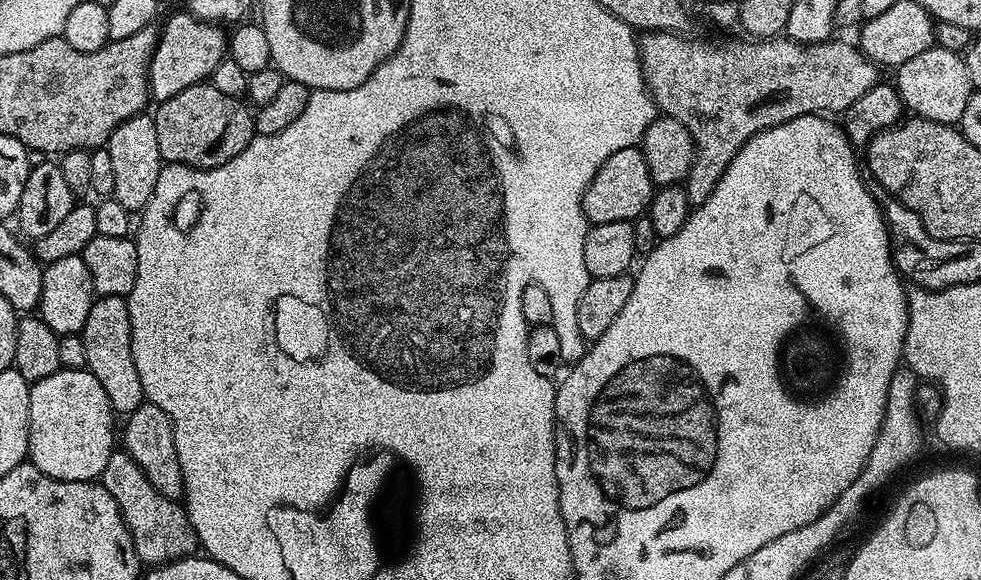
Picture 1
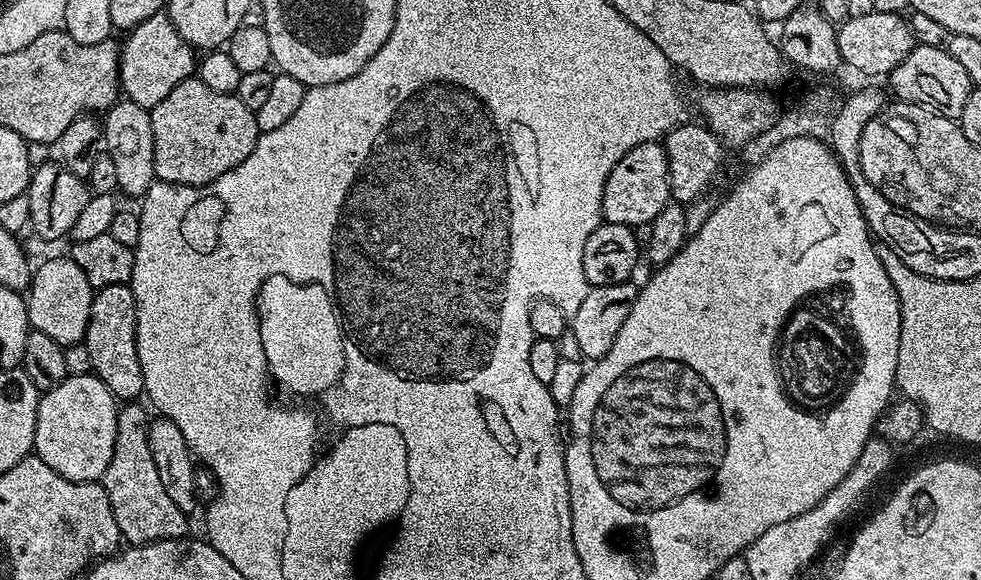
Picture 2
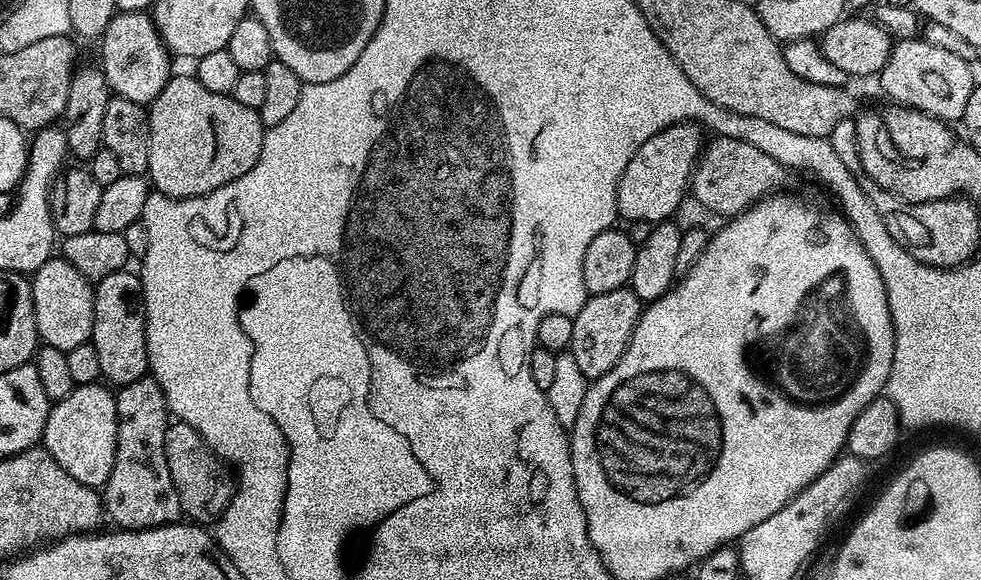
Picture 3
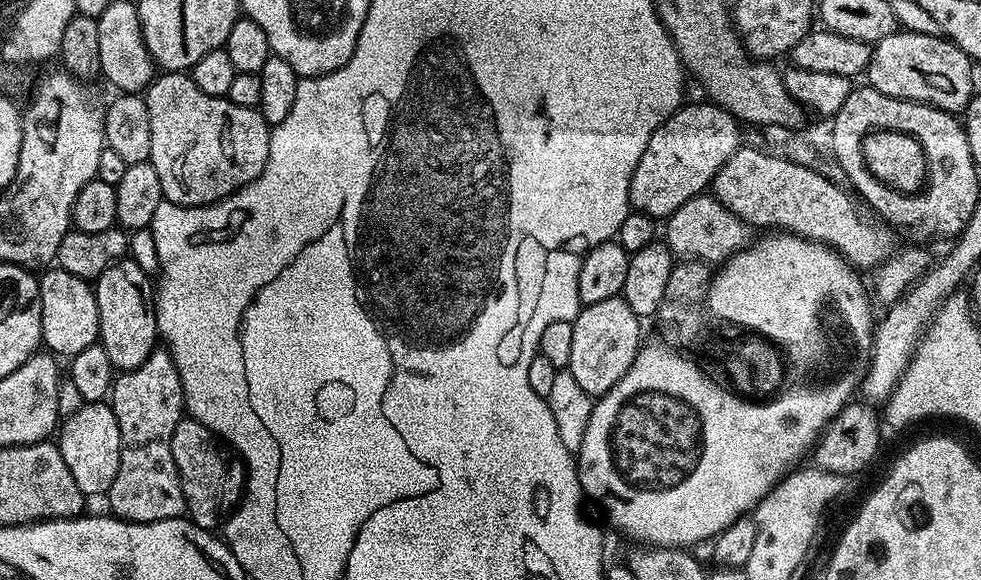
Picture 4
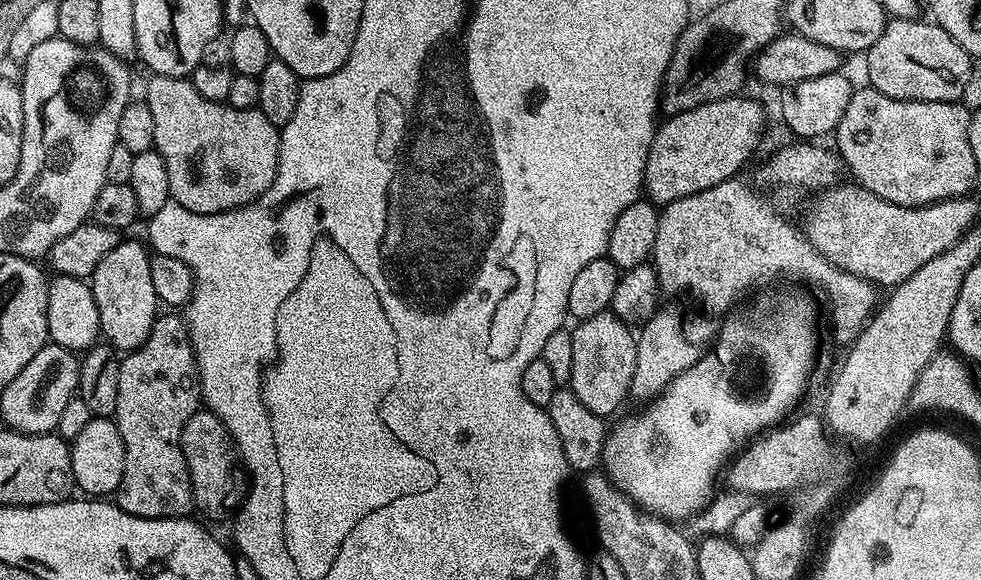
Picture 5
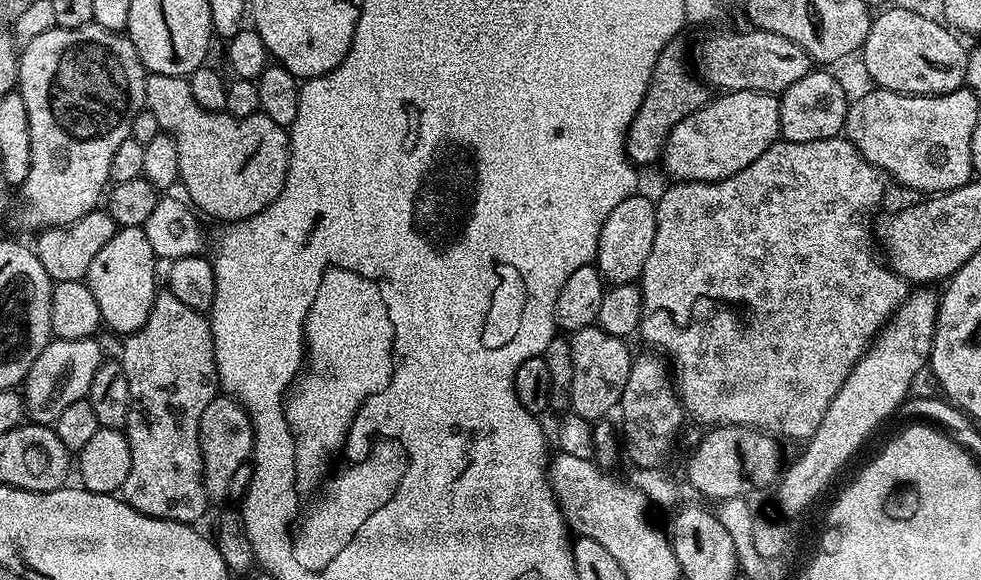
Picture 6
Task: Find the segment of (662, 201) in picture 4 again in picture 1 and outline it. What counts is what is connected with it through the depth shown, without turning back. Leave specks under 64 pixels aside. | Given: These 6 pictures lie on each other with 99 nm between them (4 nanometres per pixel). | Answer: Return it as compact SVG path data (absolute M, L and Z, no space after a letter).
M639 147L618 150L618 154L610 154L610 158L602 162L598 174L594 174L583 198L584 217L589 225L634 221L647 213L653 195L654 185L643 152Z

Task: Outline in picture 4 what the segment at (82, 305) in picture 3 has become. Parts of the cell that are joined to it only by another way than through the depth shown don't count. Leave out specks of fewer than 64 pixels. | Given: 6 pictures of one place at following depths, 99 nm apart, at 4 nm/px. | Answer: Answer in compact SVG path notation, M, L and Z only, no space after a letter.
M59 266L41 271L38 279L42 314L40 338L43 347L57 357L71 358L77 356L82 350L86 350L86 346L97 343L100 338L100 319L95 287L89 281L78 278Z

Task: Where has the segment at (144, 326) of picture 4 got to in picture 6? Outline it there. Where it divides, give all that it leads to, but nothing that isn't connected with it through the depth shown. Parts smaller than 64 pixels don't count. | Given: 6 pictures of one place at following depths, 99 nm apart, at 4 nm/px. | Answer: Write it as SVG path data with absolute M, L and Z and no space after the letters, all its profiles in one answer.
M117 227L114 238L110 238L106 246L102 246L102 251L94 257L94 262L90 262L86 283L90 294L94 294L94 302L98 302L100 319L107 327L109 324L114 331L120 332L119 334L131 334L137 332L147 322L158 295L156 263L158 263L156 251L150 246L143 228Z

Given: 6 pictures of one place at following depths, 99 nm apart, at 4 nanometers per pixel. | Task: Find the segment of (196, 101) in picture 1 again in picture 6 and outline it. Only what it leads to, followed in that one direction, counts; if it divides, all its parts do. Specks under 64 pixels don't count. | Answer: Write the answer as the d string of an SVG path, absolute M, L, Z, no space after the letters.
M157 72L145 75L144 103L147 111L152 112L154 118L158 118L160 131L172 136L178 146L179 183L184 184L185 190L188 191L187 199L193 209L201 213L204 211L216 220L235 222L266 210L266 206L270 206L279 198L288 173L289 129L278 126L278 122L270 122L270 118L263 114L250 118L234 118L229 112L202 110L202 106L194 102L194 94L190 94L188 81L182 76Z

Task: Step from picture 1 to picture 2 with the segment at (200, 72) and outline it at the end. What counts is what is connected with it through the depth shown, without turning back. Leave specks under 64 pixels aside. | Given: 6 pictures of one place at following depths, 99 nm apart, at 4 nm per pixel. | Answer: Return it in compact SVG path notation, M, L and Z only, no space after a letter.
M167 11L146 18L146 22L125 36L128 37L120 44L120 86L123 95L138 106L149 110L158 106L158 102L178 86L178 82L189 79L197 71L197 53L192 45L185 44Z

